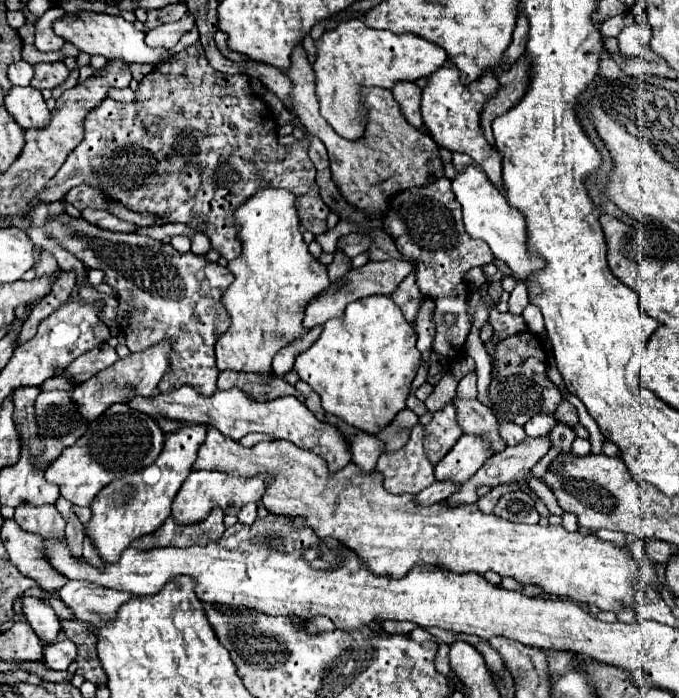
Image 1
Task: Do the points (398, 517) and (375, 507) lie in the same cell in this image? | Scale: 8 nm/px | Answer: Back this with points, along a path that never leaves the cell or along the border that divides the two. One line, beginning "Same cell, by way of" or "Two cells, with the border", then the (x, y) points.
Same cell, by way of (387, 511)

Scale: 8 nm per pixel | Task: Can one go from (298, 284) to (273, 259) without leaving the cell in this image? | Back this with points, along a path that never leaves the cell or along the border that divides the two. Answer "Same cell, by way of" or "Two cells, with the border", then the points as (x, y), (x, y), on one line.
Same cell, by way of (298, 277)

